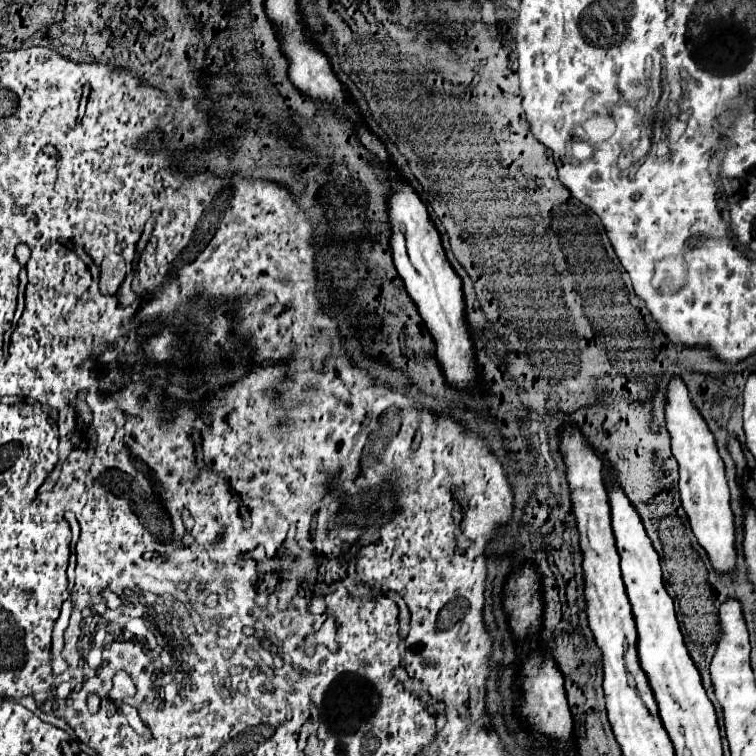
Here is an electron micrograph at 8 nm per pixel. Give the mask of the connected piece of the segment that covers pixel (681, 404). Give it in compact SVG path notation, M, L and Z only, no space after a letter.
M674 377L668 385L666 427L672 437L672 453L680 465L680 497L682 497L682 507L688 515L690 529L696 535L700 547L706 551L712 567L718 573L734 573L736 529L734 529L734 515L730 509L730 491L726 485L724 463L718 455L714 435L710 433L702 415L692 405L688 389L680 377Z

